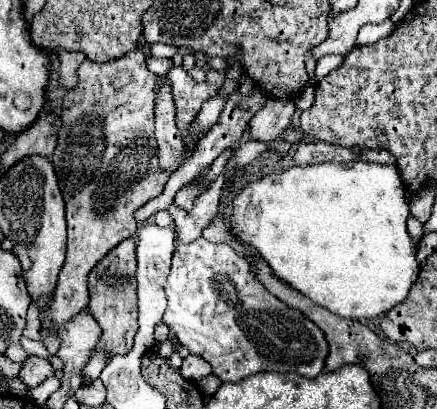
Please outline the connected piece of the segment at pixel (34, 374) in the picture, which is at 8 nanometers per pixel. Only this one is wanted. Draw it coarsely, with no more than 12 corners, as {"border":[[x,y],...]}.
{"border":[[28,356],[20,370],[26,388],[36,388],[54,368],[48,360]]}

